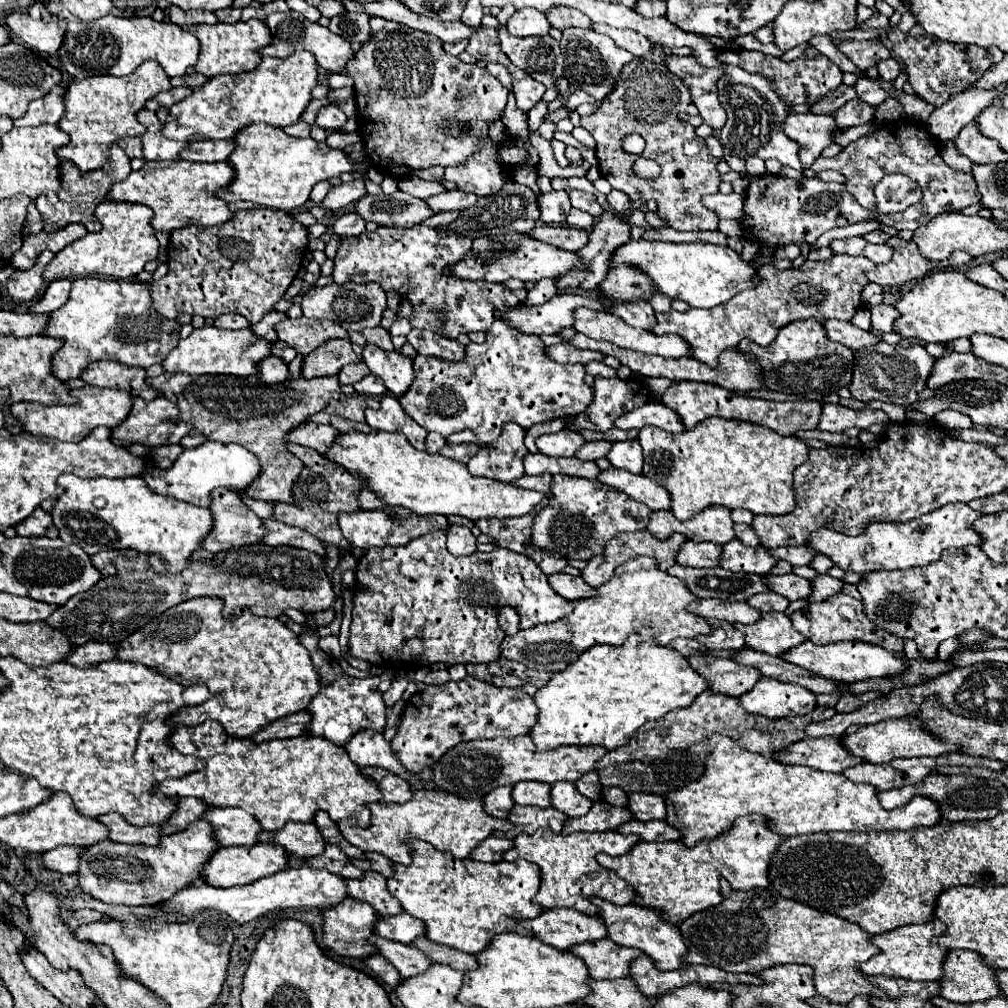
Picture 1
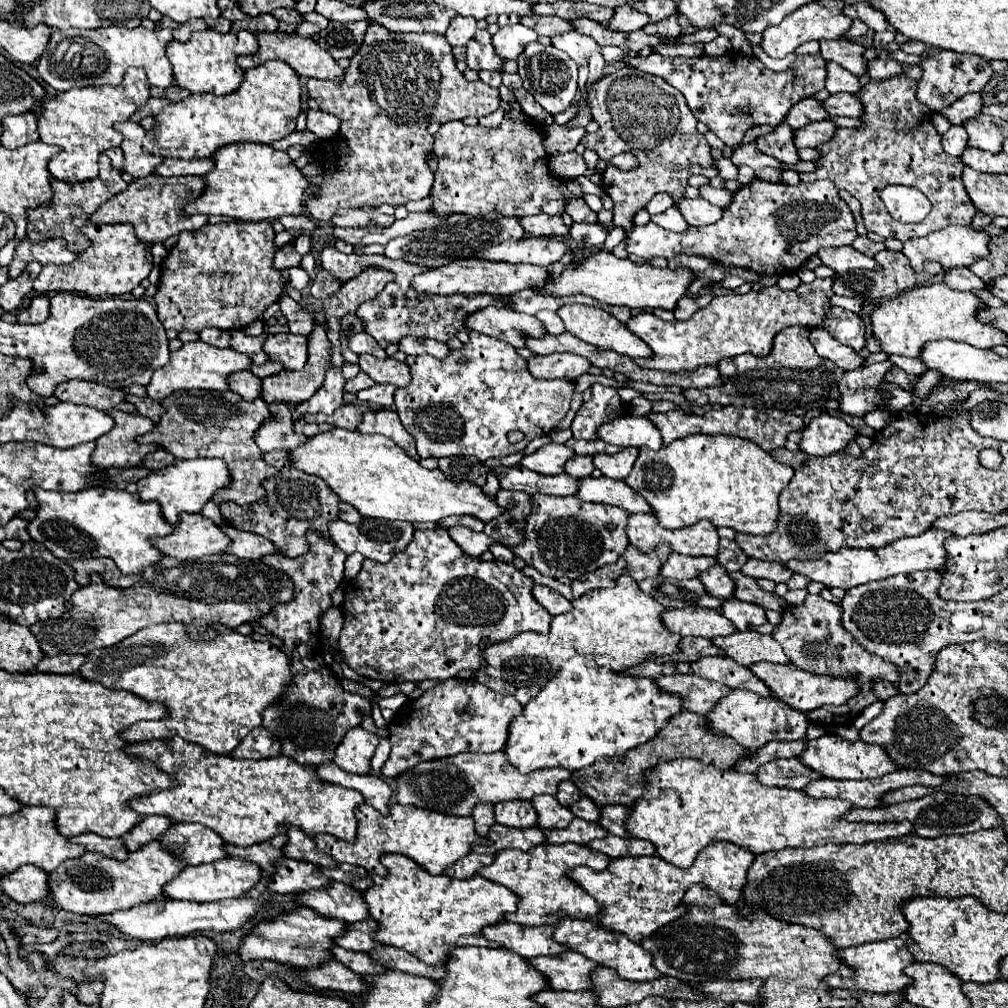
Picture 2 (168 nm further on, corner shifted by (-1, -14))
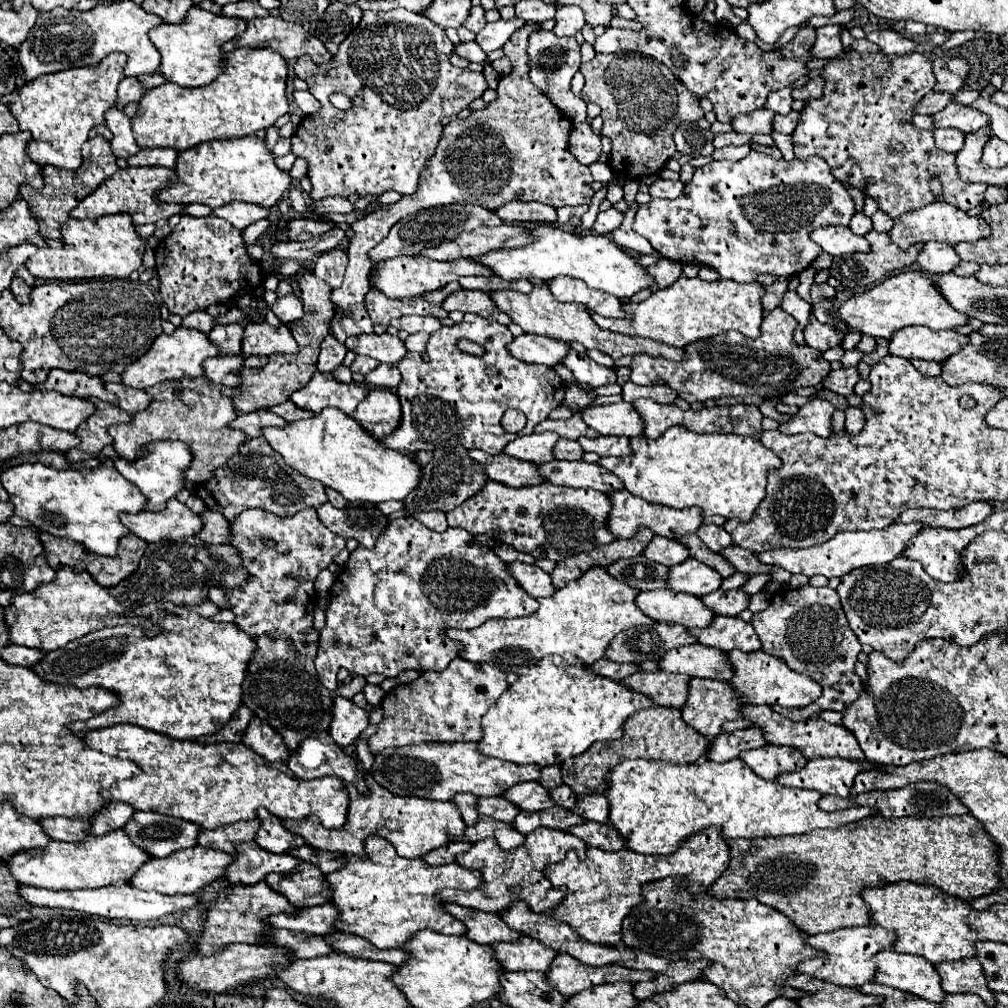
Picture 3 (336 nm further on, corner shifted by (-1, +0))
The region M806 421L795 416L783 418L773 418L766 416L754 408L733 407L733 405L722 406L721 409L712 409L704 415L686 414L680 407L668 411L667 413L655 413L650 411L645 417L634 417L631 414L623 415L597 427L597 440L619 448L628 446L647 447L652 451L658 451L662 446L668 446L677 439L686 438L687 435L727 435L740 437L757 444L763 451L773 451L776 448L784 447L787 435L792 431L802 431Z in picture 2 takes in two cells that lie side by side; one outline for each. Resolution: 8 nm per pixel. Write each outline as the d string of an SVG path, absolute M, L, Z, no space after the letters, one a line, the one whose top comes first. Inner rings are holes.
M733 405L722 406L721 409L712 409L712 411L704 413L704 415L688 415L679 406L676 406L676 409L667 413L650 411L646 417L650 419L651 423L654 423L658 431L661 431L662 446L668 446L677 439L686 438L687 435L727 435L753 441L753 443L757 444L757 447L767 452L784 447L787 435L792 431L803 432L806 424L803 418L795 416L773 418L756 411L754 408L733 407Z
M620 416L597 427L596 435L597 440L619 448L647 447L652 451L658 451L662 447L661 431L658 431L646 416Z

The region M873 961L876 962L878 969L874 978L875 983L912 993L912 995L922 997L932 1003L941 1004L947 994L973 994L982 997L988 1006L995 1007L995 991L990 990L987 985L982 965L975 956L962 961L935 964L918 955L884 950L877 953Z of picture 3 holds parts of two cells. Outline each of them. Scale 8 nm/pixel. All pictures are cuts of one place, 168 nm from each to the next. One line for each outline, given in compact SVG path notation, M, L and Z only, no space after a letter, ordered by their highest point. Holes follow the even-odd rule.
M884 950L874 956L878 971L874 982L894 987L914 996L922 997L932 1003L942 1003L946 990L935 963L924 957L893 950Z
M976 957L935 964L946 994L973 994L995 1007L995 991L987 985L986 975Z

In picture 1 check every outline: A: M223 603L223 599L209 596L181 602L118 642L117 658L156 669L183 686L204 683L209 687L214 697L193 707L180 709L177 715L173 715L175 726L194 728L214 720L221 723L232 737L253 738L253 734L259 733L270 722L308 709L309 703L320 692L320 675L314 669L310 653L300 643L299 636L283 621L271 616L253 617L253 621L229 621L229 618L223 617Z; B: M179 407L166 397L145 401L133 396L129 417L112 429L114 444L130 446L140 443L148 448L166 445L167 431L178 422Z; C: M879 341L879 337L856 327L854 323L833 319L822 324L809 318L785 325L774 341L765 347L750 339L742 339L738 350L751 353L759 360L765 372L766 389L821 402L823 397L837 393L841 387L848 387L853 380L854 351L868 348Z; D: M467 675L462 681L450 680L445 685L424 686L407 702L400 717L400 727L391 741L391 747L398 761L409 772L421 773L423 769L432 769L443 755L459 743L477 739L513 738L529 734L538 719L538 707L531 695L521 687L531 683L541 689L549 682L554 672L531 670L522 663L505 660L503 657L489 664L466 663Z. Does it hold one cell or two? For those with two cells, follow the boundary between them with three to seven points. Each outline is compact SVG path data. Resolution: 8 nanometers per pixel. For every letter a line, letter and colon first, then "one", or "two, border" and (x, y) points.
A: one
B: one
C: two, border (821, 324), (824, 326), (825, 335), (831, 341), (847, 346), (853, 351)
D: two, border (467, 674), (471, 674), (495, 686), (520, 687)

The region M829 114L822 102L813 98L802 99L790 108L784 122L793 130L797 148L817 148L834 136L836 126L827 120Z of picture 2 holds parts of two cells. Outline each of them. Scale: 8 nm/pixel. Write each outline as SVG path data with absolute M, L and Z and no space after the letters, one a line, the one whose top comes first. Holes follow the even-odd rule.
M813 98L802 99L790 108L789 114L786 114L784 122L792 130L805 127L810 123L827 120L829 114L822 107L822 102Z
M830 120L817 121L793 130L793 142L797 148L817 148L834 136L836 126Z

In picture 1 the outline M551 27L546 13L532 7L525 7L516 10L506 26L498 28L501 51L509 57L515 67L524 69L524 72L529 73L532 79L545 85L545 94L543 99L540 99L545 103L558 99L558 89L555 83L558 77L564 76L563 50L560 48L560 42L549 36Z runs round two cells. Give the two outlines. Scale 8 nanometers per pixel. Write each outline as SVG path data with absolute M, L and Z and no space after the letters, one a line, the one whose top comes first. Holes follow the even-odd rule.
M532 7L516 10L506 23L506 29L515 37L546 37L551 27L546 13Z
M506 26L498 28L501 51L515 67L524 69L535 81L545 85L541 101L558 99L556 80L564 76L564 54L560 42L553 37L515 37Z

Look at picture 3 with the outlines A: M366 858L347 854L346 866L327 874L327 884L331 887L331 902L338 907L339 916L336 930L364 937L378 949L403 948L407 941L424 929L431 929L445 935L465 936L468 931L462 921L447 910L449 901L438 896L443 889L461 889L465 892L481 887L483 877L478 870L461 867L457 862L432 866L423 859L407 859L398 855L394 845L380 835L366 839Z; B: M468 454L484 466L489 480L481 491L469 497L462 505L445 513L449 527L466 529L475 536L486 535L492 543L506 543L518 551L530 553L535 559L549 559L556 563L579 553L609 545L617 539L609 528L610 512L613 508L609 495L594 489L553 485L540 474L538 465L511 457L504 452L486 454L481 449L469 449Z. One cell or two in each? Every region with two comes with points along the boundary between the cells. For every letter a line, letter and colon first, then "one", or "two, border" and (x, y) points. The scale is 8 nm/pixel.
A: one
B: two, border (489, 480), (497, 480), (514, 487), (545, 481)

